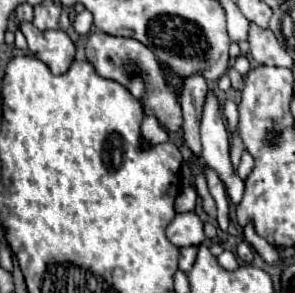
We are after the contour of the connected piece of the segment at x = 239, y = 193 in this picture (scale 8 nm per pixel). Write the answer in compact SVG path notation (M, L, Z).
M212 92L210 98L206 98L200 132L202 132L202 148L204 148L202 160L208 164L208 168L212 168L218 174L218 178L224 184L226 196L234 206L238 206L244 196L244 182L232 168L226 124L220 112L220 104Z

